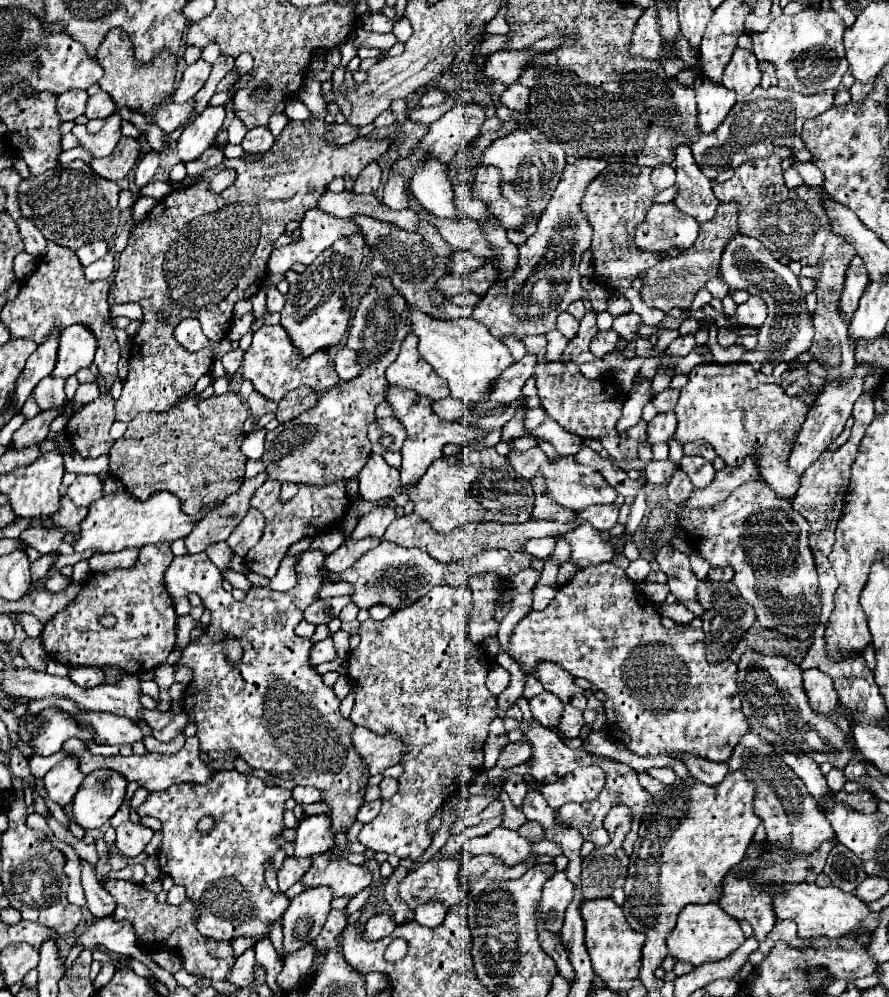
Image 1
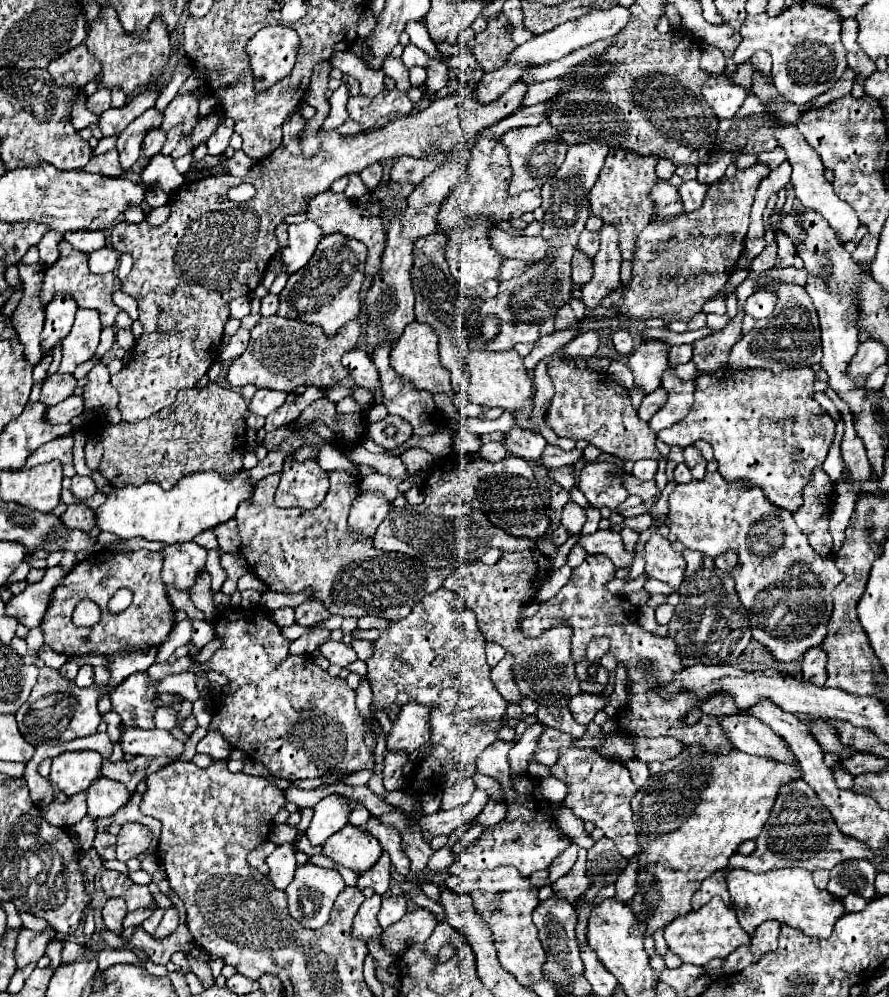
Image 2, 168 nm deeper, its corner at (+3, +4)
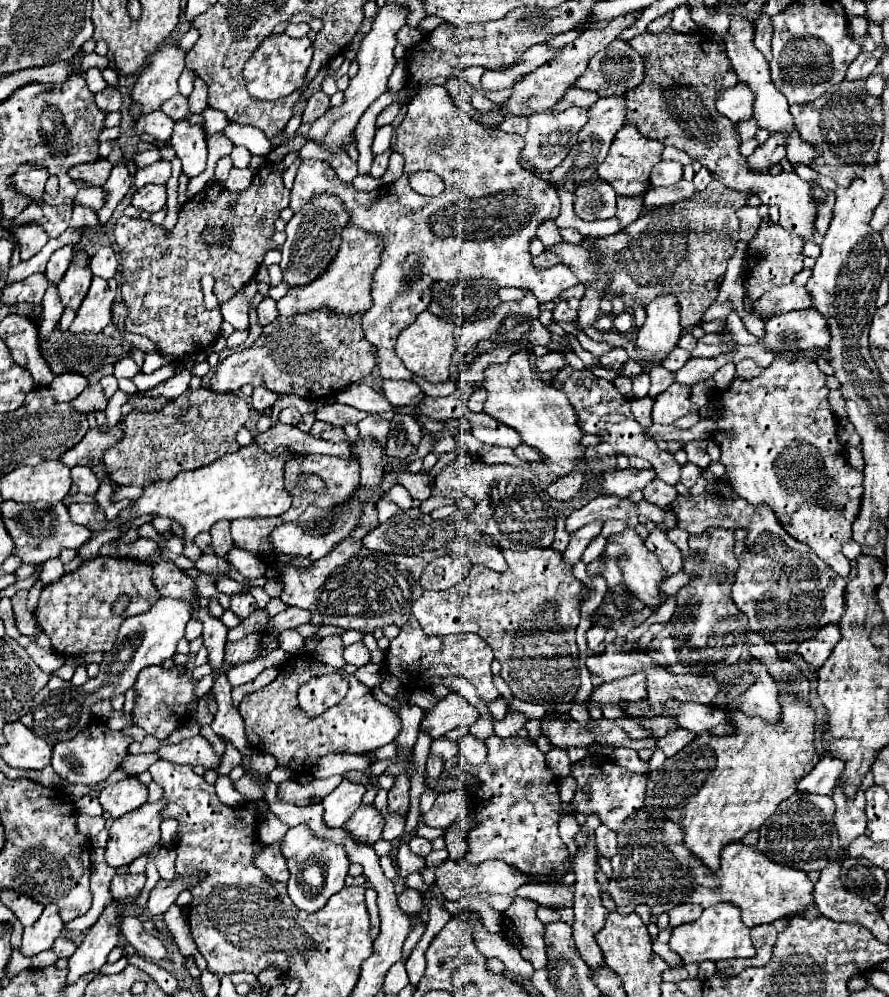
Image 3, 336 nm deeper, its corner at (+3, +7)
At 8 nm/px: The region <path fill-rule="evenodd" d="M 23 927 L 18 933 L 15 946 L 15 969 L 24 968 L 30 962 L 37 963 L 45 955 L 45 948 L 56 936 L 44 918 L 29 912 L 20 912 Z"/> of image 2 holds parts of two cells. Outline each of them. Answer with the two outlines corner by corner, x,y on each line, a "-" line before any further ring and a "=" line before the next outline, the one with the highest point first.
20,912
23,928
30,929
34,932
45,933
46,929
49,929
48,922
44,918
34,916
29,912
=
21,927
15,946
15,969
24,968
30,962
37,963
45,955
45,948
56,933
46,929
45,933

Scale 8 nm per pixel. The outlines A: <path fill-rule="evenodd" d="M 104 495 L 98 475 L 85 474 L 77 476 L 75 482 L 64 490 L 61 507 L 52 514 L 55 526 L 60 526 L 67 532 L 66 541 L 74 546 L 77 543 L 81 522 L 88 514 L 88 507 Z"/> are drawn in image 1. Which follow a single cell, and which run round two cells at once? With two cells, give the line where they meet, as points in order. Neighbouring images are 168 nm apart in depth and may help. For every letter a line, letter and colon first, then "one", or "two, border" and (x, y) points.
A: two, border (64, 492), (76, 505), (87, 507)

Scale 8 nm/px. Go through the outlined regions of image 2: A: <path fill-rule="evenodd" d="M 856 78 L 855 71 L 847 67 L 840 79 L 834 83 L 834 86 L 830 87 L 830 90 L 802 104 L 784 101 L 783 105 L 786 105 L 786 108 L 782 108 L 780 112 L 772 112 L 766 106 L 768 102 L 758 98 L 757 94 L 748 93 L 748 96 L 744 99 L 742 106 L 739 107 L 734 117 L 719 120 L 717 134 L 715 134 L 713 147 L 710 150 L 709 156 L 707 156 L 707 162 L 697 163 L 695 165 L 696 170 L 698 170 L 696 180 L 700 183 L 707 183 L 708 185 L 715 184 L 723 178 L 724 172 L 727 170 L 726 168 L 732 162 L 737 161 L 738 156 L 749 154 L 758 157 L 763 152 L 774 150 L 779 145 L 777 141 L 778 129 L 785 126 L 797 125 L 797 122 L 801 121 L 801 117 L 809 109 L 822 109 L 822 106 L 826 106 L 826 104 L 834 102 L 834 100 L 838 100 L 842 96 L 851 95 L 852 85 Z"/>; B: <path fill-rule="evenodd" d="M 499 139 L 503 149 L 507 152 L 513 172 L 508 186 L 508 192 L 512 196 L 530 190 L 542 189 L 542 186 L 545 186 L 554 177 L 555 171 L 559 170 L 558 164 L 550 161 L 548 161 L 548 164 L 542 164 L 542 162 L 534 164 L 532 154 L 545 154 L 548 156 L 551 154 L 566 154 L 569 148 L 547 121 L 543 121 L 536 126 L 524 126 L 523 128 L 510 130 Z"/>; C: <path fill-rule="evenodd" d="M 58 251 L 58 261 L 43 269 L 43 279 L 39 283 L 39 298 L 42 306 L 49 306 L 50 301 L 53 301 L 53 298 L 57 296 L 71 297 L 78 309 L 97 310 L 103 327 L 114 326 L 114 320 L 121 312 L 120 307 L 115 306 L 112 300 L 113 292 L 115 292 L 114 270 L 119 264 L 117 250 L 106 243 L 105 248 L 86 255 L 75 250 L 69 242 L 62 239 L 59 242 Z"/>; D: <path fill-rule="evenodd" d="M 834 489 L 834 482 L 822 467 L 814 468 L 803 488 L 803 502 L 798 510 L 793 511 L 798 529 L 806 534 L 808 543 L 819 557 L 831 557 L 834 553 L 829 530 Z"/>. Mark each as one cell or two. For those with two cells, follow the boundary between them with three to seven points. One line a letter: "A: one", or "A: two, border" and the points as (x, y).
A: one
B: one
C: two, border (88, 255), (87, 266), (92, 273), (102, 274), (109, 271), (113, 273)
D: one

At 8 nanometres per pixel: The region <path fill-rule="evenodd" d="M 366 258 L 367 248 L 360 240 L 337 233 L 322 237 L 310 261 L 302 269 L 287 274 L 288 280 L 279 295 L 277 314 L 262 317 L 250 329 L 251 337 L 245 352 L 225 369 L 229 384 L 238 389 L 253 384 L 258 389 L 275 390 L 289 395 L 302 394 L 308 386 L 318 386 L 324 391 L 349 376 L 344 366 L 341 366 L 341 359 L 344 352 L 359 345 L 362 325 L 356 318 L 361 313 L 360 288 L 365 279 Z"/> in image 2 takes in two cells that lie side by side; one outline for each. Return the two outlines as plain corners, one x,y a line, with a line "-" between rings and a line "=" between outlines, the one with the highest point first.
342,234
322,237
317,250
302,269
288,273
288,280
279,295
278,316
291,318
322,328
331,337
344,324
361,313
360,288
365,279
367,248
360,240
=
277,314
262,317
249,331
251,337
245,352
225,369
227,381
238,389
253,384
258,389
275,390
286,395
302,394
308,386
318,386
324,391
349,376
341,366
341,359
344,352
358,347
361,331
359,319
350,320
334,336
328,337
322,328
299,320

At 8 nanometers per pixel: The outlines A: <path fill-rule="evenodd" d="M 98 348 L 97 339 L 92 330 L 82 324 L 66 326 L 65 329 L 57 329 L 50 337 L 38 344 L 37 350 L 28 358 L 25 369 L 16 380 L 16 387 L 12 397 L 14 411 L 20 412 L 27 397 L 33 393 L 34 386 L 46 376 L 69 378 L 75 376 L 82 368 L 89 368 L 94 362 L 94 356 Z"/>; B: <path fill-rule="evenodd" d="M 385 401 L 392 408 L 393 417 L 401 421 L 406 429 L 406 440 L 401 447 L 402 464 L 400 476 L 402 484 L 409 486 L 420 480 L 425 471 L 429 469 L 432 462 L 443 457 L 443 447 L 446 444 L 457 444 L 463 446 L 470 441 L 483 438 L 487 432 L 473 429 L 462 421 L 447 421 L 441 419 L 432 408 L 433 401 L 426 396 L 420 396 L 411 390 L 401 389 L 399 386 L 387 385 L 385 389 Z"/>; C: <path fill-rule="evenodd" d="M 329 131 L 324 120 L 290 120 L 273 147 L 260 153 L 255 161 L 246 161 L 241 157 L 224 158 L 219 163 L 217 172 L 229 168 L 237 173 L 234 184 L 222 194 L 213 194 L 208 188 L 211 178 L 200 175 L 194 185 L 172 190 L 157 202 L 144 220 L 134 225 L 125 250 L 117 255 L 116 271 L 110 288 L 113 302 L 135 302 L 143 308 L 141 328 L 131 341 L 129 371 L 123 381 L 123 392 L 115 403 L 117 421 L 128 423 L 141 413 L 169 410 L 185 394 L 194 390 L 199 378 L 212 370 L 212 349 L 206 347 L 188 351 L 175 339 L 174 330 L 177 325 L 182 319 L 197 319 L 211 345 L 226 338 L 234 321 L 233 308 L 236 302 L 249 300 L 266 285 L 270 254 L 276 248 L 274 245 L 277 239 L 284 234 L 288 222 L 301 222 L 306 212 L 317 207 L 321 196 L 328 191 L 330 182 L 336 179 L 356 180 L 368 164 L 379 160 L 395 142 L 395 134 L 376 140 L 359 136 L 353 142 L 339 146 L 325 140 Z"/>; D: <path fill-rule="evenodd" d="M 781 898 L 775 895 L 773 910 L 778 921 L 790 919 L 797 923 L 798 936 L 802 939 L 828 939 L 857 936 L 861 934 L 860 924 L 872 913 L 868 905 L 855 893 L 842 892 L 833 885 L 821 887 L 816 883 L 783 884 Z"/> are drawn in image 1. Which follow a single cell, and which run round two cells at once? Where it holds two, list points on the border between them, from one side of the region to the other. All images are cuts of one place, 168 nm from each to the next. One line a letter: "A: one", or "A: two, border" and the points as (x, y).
A: two, border (62, 329), (57, 346), (56, 361), (50, 373), (51, 375)
B: one
C: one
D: one

